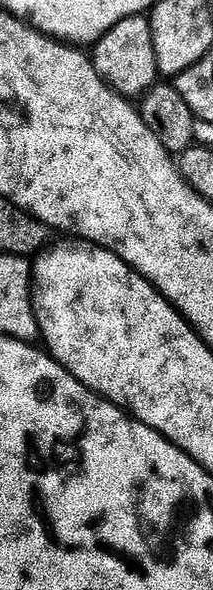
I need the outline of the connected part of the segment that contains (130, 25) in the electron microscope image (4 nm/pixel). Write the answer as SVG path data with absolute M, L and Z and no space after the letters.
M135 16L120 20L120 24L113 26L93 50L92 61L96 72L111 90L115 90L127 100L141 99L159 81L156 48L152 44L149 17Z

